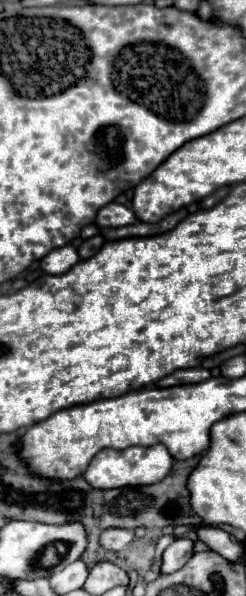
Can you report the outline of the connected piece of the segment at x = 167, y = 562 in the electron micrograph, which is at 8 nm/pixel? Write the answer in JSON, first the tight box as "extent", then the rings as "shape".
{"extent":[160,538,192,574],"shape":[[[176,538],[162,554],[162,566],[160,572],[162,574],[172,574],[176,570],[180,570],[192,556],[192,540],[186,538]]]}

